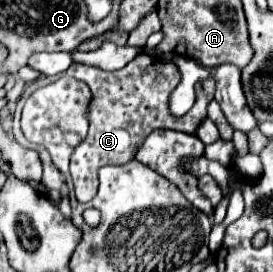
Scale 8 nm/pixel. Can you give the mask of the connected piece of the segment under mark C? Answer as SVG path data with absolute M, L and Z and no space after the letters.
M138 53L130 65L118 71L102 71L88 65L70 65L66 75L84 81L92 91L90 101L90 129L86 139L74 147L70 157L70 175L74 181L76 199L86 203L94 197L98 189L98 169L104 165L124 165L134 159L136 151L144 139L156 129L174 129L184 133L196 133L196 127L206 119L206 105L214 99L214 79L208 77L196 83L196 103L182 115L174 117L168 109L168 97L172 89L180 83L180 73L176 65L160 61L156 55Z

